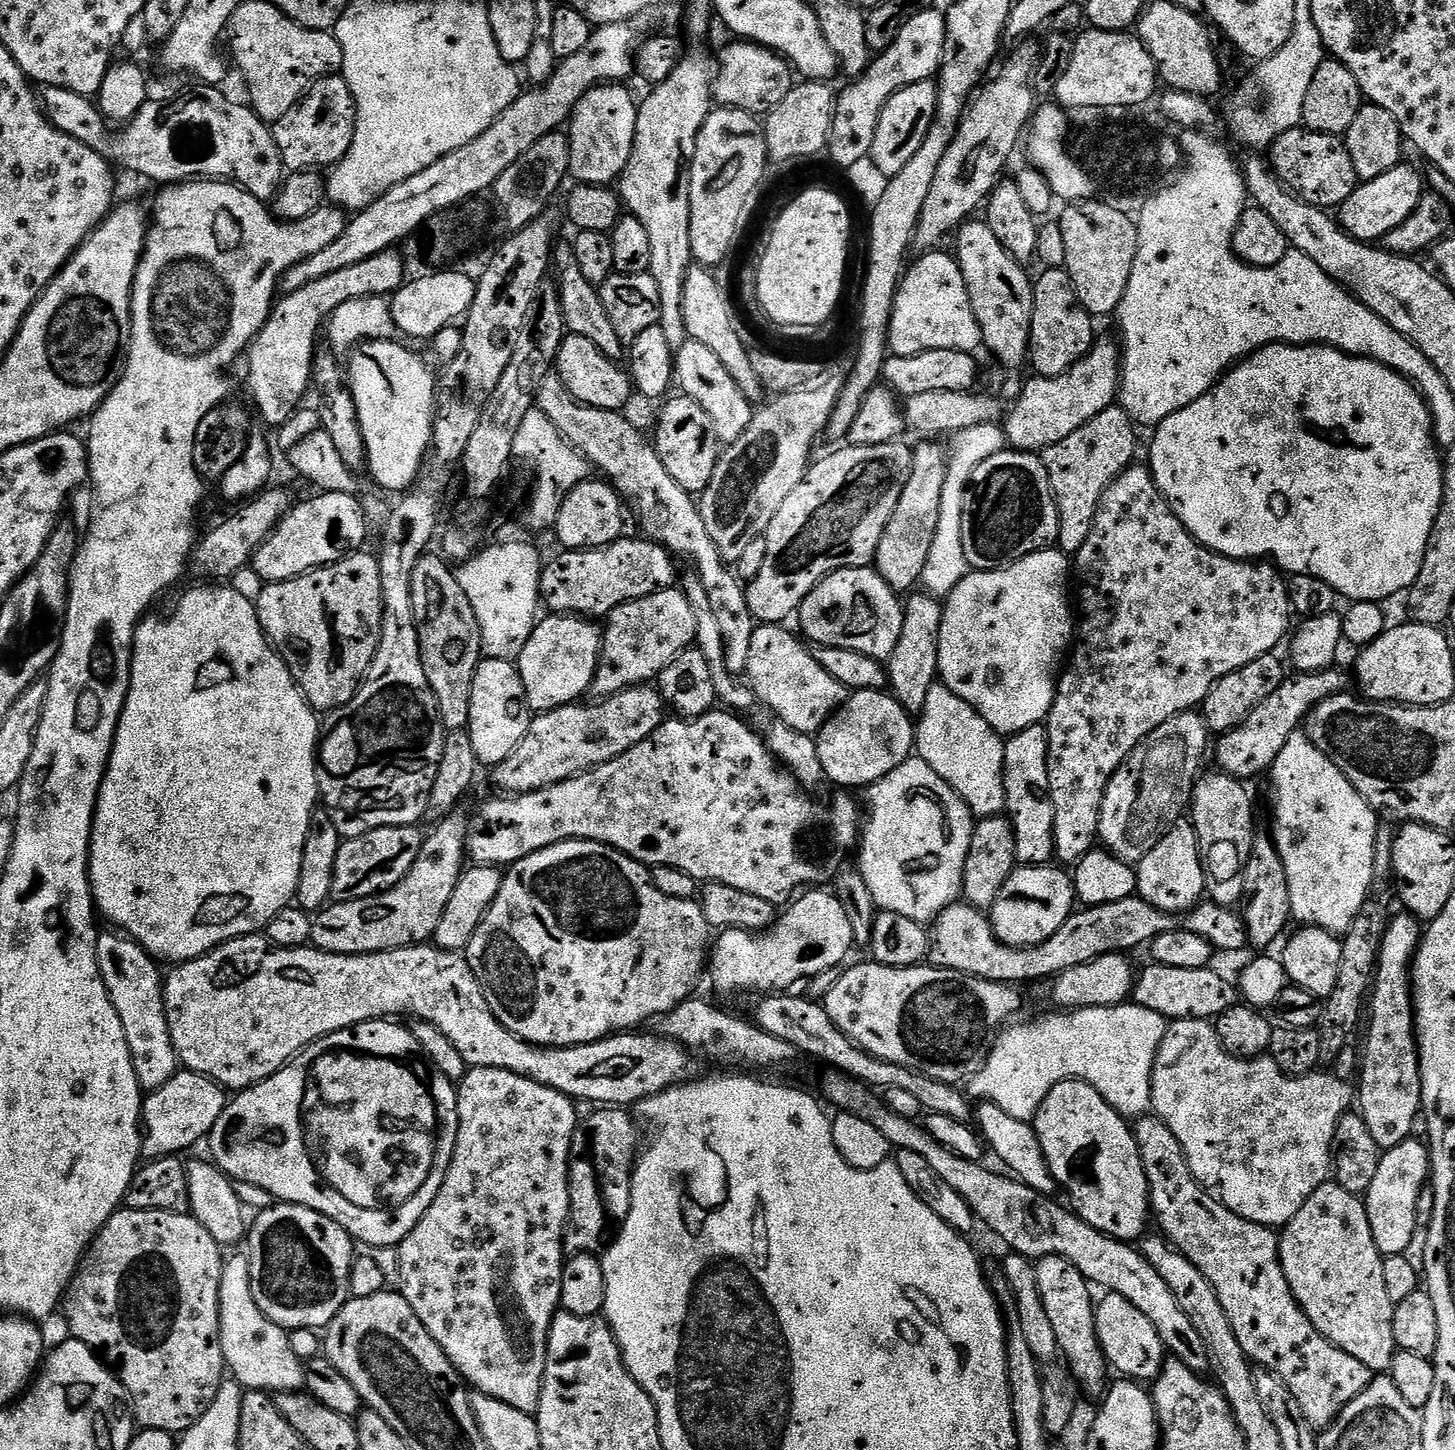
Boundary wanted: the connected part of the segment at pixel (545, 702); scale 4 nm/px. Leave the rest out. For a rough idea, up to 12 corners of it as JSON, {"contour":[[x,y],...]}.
{"contour":[[548,614],[518,667],[533,713],[592,687],[602,628]]}

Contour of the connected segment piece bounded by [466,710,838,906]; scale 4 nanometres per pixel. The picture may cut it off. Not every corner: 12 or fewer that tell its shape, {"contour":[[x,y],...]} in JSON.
{"contour":[[739,715],[500,794],[473,865],[593,840],[784,906],[816,804]]}

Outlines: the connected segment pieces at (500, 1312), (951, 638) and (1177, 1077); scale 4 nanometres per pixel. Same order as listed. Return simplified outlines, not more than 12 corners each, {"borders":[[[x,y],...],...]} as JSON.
{"borders":[[[459,1081],[398,1291],[465,1385],[535,1413],[572,1097]],[[1069,557],[969,571],[939,683],[1001,737],[1044,724],[1074,640]],[[1171,1021],[1151,1111],[1226,1210],[1283,1229],[1354,1088]]]}

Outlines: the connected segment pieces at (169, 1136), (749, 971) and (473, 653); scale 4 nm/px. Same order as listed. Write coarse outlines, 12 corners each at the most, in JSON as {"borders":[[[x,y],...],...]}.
{"borders":[[[178,1070],[142,1100],[145,1161],[211,1137],[230,1103],[218,1082]],[[797,895],[710,948],[720,992],[780,994],[854,949],[842,902]],[[443,555],[410,578],[442,726],[463,732],[482,659],[474,606]]]}

